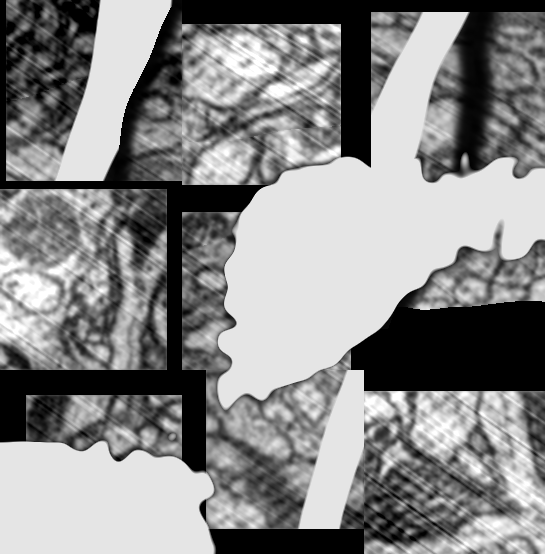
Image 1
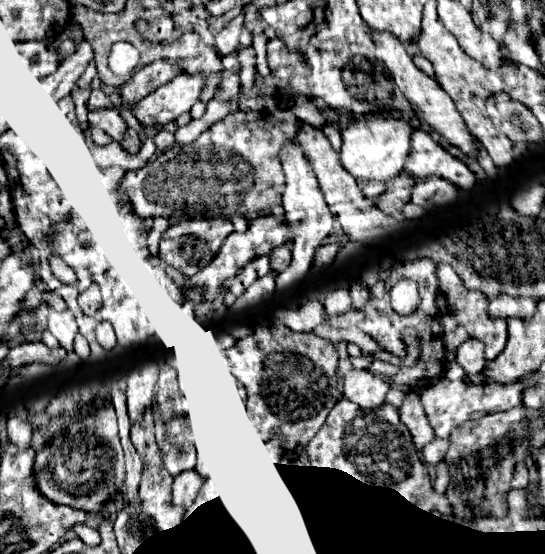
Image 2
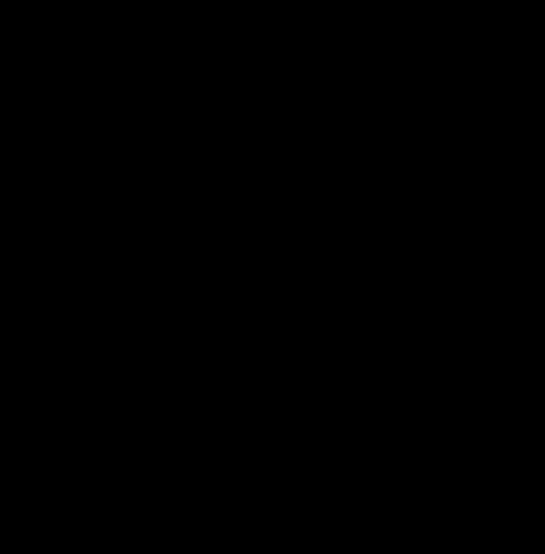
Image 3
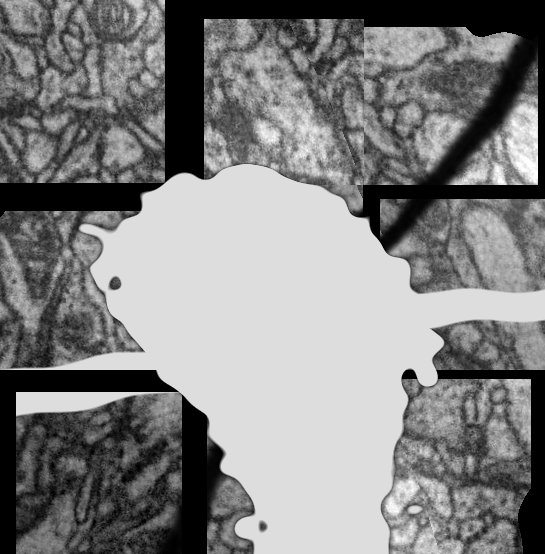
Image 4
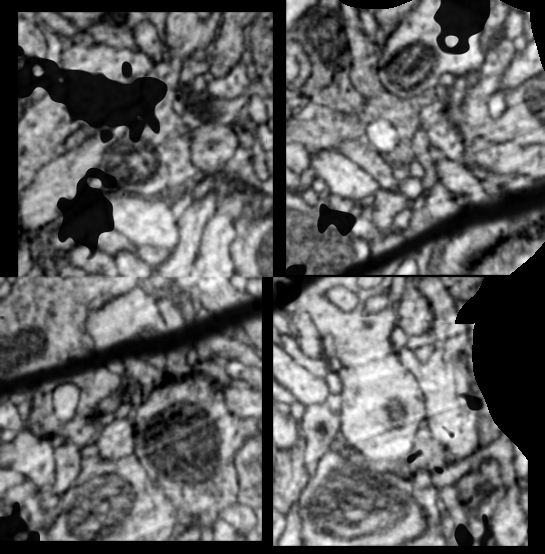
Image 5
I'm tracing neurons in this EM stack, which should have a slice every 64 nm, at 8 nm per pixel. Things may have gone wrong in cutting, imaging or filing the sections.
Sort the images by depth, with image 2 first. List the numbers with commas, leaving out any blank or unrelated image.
2, 5, 1, 4

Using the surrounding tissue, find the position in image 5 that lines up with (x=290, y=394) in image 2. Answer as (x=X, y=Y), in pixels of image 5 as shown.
(x=186, y=453)

